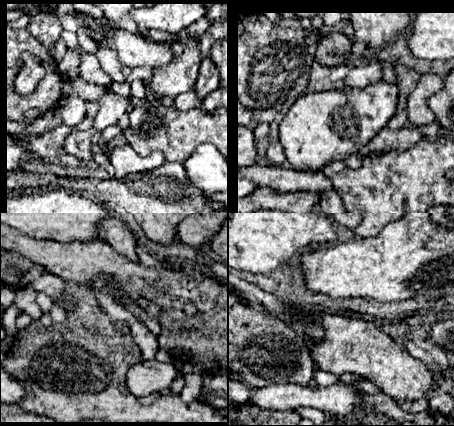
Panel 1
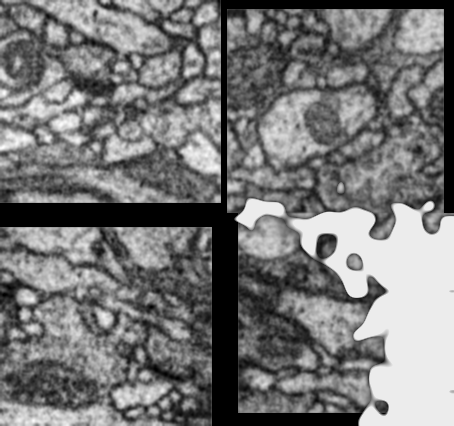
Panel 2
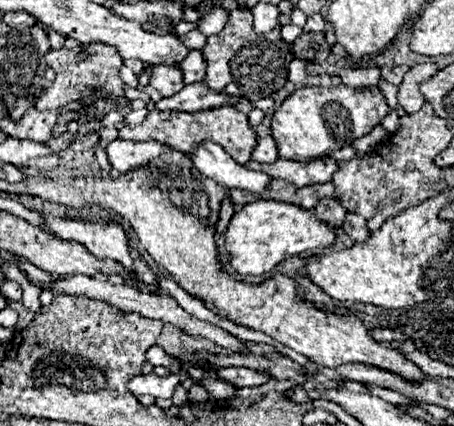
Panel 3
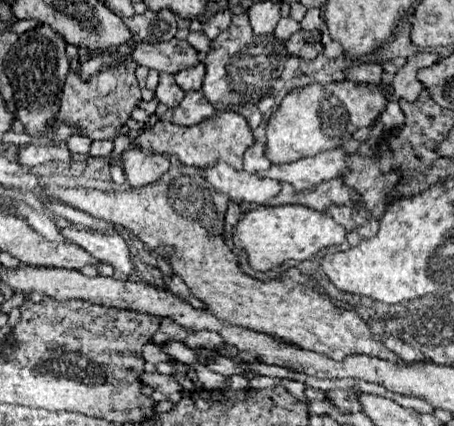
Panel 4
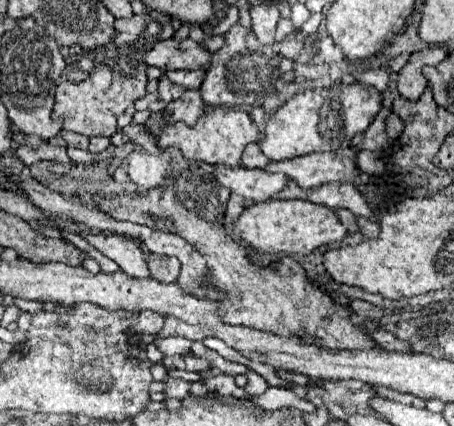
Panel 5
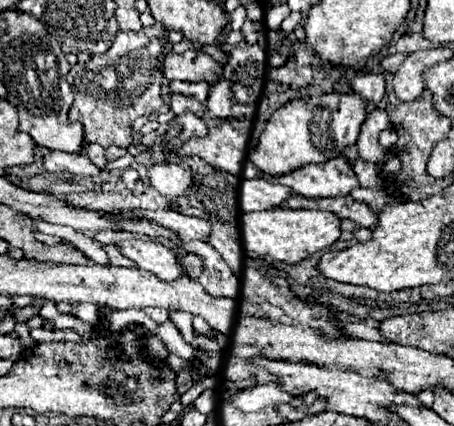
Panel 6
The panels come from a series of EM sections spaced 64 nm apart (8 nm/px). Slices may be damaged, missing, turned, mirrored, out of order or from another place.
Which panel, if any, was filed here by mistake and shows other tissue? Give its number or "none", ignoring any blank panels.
none

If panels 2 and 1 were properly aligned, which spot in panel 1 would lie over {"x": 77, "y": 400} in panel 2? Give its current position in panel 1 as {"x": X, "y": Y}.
{"x": 94, "y": 381}

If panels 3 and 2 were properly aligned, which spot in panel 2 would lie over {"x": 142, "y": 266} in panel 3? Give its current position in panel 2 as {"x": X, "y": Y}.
{"x": 123, "y": 272}

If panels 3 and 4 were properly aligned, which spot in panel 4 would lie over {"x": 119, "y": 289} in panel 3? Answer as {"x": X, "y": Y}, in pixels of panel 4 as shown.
{"x": 111, "y": 284}

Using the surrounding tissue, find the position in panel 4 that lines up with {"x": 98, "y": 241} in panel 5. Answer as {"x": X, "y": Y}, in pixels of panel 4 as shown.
{"x": 94, "y": 243}

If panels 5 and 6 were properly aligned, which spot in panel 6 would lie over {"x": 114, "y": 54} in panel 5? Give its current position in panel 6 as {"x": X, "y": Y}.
{"x": 123, "y": 63}

